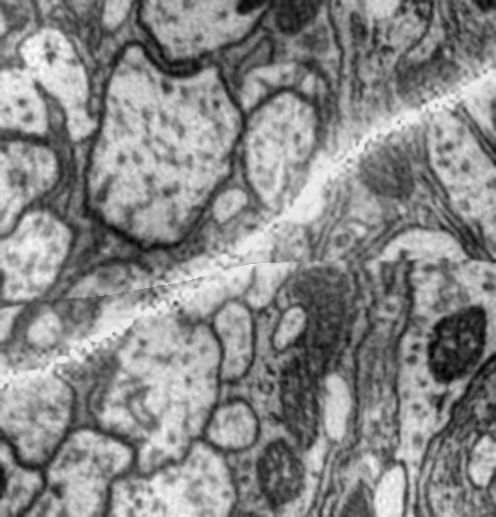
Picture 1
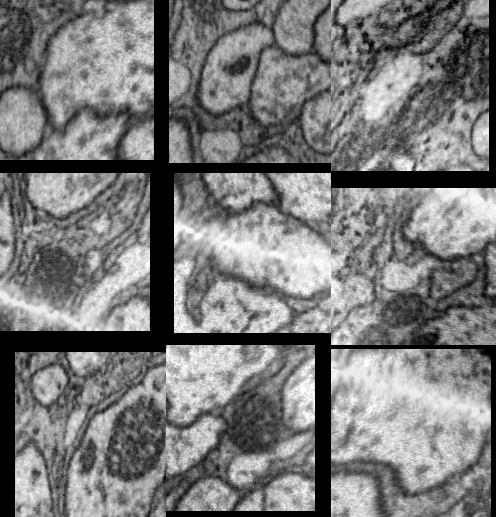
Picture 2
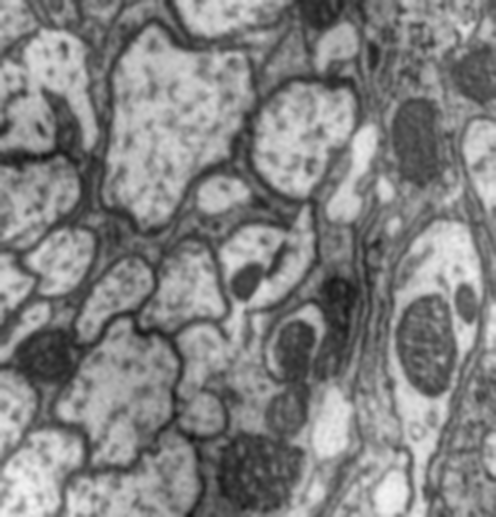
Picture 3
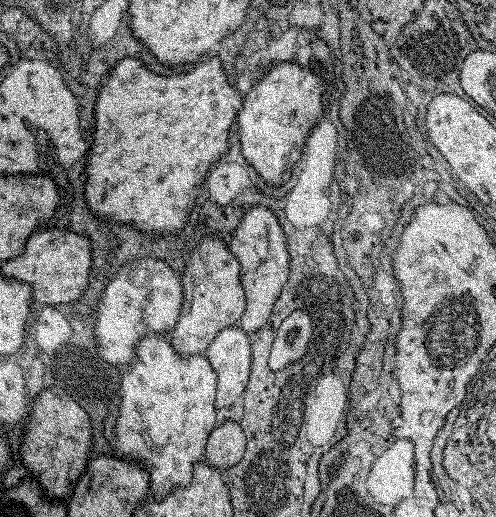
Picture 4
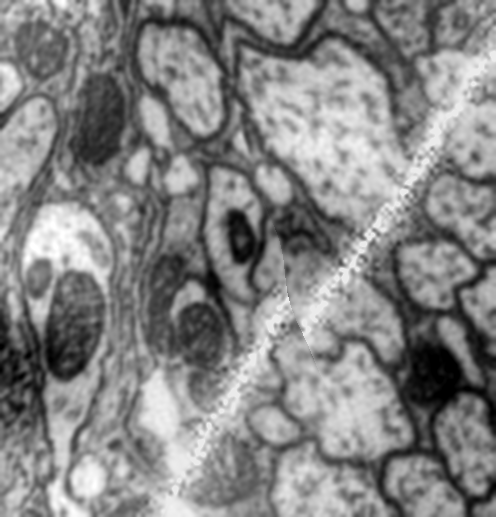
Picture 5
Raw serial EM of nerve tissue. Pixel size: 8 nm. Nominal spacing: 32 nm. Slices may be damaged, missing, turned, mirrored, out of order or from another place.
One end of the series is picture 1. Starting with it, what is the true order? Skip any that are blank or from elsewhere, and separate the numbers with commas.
1, 4, 2, 3, 5

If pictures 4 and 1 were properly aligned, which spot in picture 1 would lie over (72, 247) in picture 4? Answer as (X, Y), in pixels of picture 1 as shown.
(58, 234)

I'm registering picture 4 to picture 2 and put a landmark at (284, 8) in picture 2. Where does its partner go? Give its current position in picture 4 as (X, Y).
(248, 360)

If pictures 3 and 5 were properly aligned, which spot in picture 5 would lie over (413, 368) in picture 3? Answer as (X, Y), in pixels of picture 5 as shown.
(86, 345)

